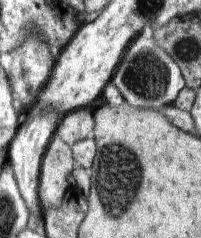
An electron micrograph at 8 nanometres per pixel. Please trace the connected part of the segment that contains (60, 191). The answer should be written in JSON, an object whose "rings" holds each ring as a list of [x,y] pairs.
{"rings":[[[54,134],[41,162],[38,196],[43,210],[58,208],[70,187],[69,179],[75,165],[71,146]]]}

